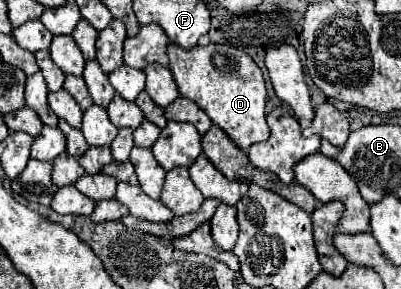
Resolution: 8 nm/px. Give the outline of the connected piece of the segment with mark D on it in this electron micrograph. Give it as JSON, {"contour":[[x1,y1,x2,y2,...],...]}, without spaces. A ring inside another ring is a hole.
{"contour":[[176,44,168,46,168,68,176,80,180,94,196,102,214,124,218,124,244,152,256,144,268,140,268,124,264,116,266,86,262,70,242,50,228,44,208,44,184,50]]}

